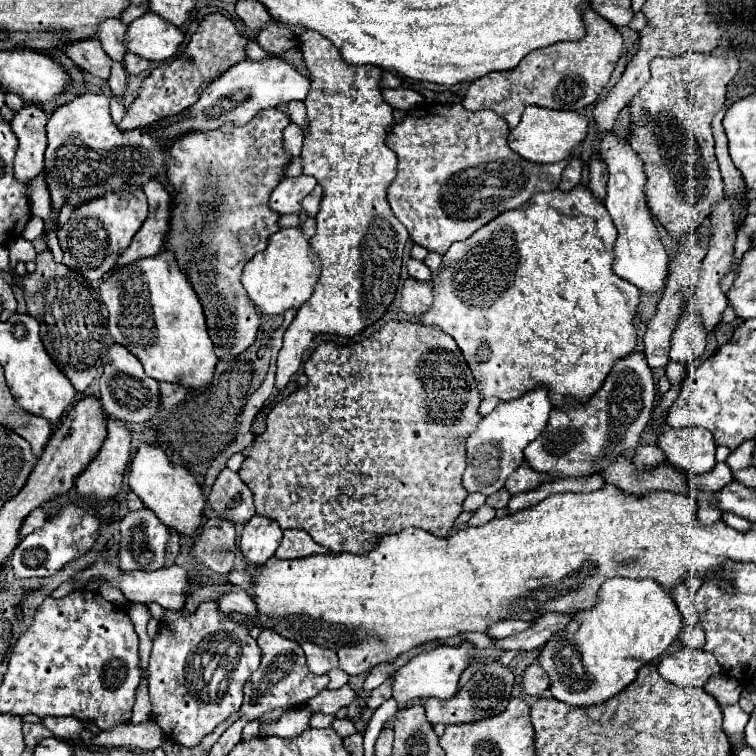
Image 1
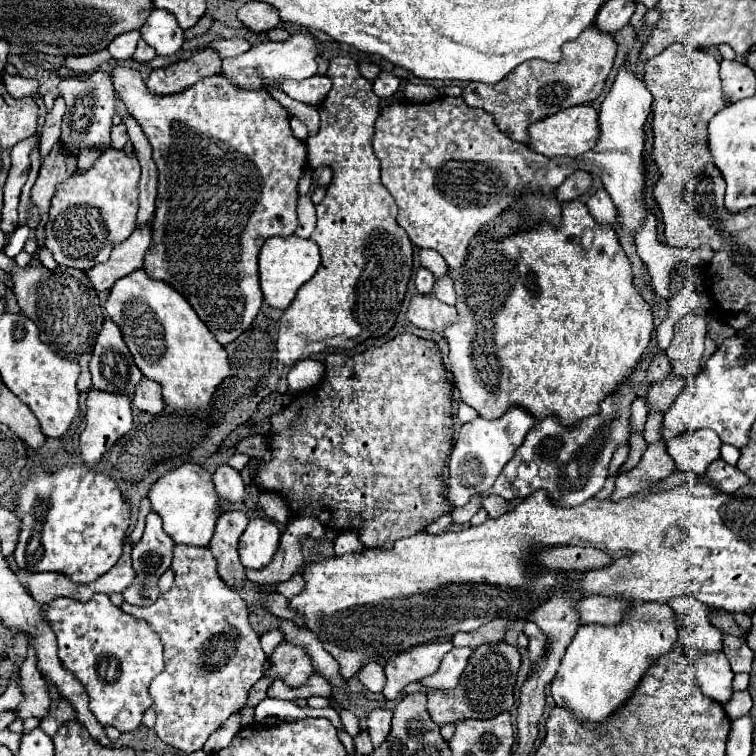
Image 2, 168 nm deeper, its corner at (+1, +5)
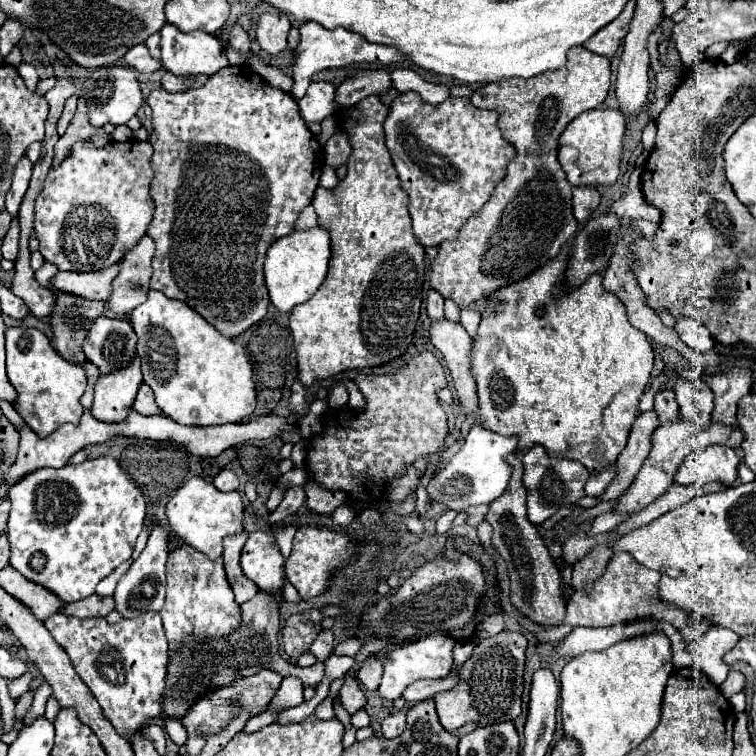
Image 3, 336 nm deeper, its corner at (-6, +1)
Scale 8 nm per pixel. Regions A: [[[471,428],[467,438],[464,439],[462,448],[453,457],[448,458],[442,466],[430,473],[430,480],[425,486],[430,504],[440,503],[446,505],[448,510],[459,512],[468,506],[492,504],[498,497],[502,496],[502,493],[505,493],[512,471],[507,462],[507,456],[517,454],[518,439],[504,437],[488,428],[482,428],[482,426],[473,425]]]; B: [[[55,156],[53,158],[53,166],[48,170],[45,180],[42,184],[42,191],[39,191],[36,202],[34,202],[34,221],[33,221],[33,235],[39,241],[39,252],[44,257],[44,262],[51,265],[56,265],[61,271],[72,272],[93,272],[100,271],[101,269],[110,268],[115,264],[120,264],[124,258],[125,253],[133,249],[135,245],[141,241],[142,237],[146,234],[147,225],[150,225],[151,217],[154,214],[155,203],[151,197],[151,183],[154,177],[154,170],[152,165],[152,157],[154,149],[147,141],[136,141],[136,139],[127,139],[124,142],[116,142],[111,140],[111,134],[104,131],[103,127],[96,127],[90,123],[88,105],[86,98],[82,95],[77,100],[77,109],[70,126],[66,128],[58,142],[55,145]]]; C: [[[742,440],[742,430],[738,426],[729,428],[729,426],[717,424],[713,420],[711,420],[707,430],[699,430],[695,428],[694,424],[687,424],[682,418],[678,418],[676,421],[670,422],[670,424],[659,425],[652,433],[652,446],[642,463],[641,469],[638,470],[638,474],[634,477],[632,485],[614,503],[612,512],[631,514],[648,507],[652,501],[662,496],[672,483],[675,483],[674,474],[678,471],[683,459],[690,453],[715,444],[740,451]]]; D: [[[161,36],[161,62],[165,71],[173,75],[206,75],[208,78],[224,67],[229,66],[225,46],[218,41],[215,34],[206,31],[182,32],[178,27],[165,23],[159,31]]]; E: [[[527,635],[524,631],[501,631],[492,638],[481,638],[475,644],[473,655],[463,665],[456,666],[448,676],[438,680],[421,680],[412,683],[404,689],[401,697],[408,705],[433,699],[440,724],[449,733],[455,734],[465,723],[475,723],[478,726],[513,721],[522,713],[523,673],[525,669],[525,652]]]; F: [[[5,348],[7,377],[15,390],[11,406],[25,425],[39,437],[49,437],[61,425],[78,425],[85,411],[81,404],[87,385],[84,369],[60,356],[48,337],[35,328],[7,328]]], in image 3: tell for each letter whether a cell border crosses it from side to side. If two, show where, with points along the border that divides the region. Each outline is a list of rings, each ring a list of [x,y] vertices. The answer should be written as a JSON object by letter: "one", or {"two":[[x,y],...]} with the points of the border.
{"A":"one","B":{"two":[[111,140],[102,145],[95,145],[89,139],[77,141],[66,155],[53,166]]},"C":"one","D":"one","E":{"two":[[459,666],[457,678],[453,685],[446,690],[438,692],[433,698]]},"F":"one"}

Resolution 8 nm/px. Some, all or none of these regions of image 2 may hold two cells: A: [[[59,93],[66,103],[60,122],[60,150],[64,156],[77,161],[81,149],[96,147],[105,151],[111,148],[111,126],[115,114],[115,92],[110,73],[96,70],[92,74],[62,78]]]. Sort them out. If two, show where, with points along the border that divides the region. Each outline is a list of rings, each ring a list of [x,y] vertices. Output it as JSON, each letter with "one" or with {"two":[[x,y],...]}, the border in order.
{"A":"one"}

